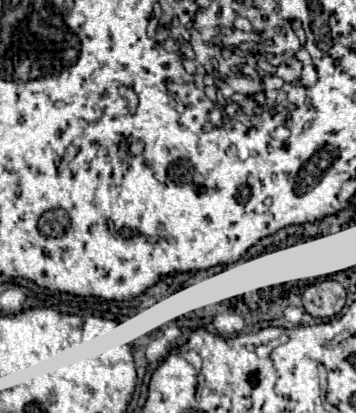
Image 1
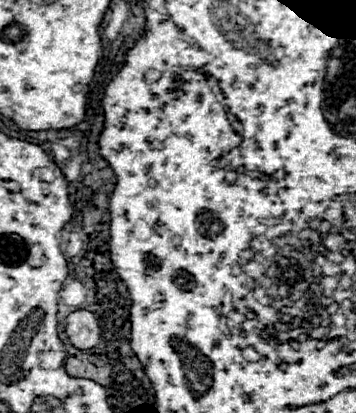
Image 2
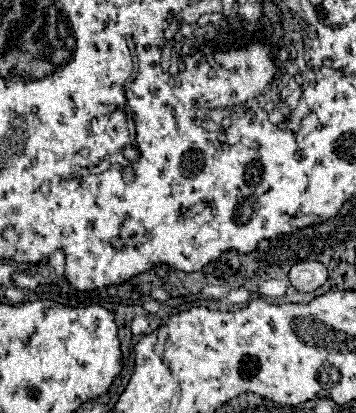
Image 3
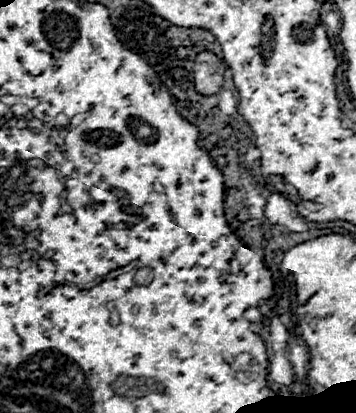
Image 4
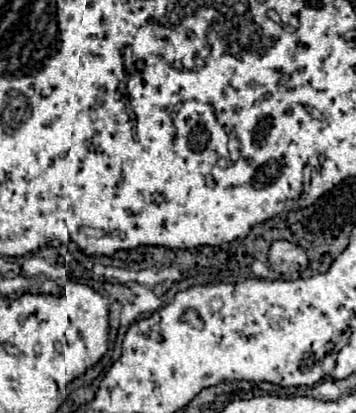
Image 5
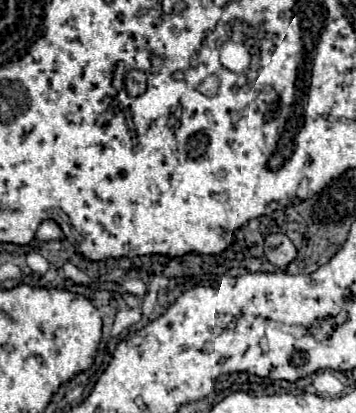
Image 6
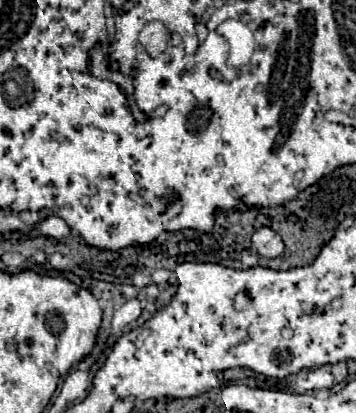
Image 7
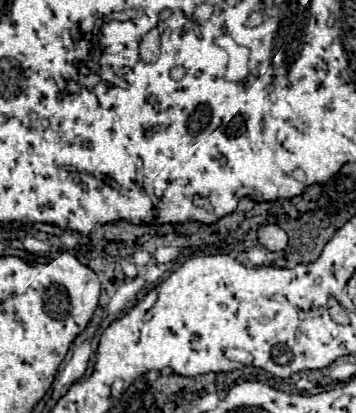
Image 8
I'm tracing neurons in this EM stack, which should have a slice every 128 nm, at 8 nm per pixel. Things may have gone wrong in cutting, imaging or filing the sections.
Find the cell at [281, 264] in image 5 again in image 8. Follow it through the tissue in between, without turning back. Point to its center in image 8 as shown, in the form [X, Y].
[274, 238]

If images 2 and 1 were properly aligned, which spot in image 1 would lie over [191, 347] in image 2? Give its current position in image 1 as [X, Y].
[309, 157]

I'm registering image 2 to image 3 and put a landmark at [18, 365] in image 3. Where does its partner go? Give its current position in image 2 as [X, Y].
[49, 22]

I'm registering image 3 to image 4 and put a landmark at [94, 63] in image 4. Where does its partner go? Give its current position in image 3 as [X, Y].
[332, 161]

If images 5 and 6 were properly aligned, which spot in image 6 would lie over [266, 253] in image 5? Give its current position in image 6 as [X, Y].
[269, 252]

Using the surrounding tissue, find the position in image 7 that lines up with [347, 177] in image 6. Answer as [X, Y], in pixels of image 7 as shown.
[341, 177]

